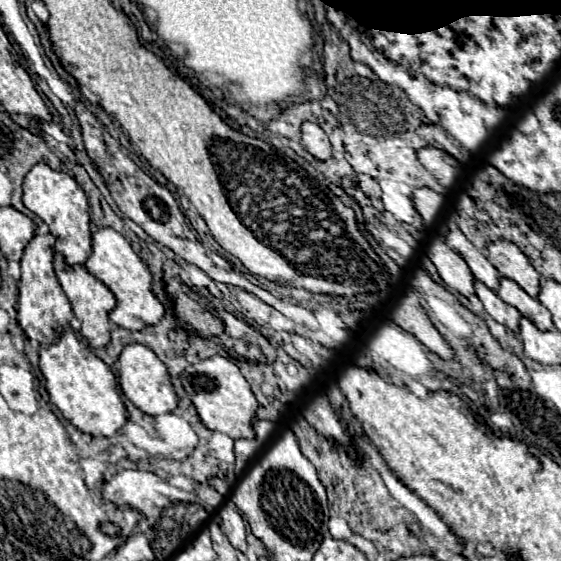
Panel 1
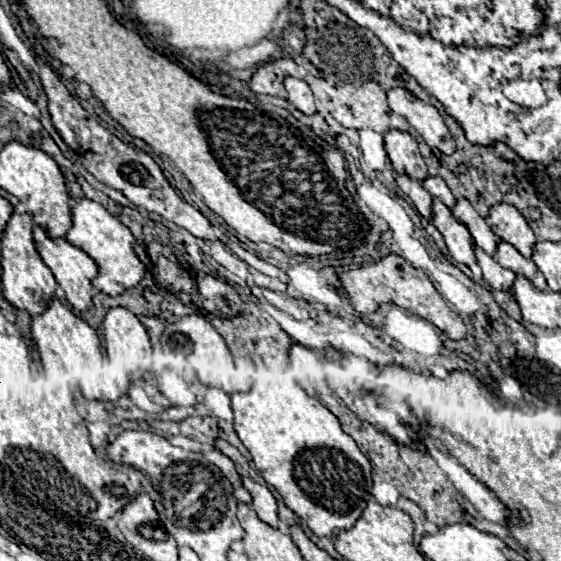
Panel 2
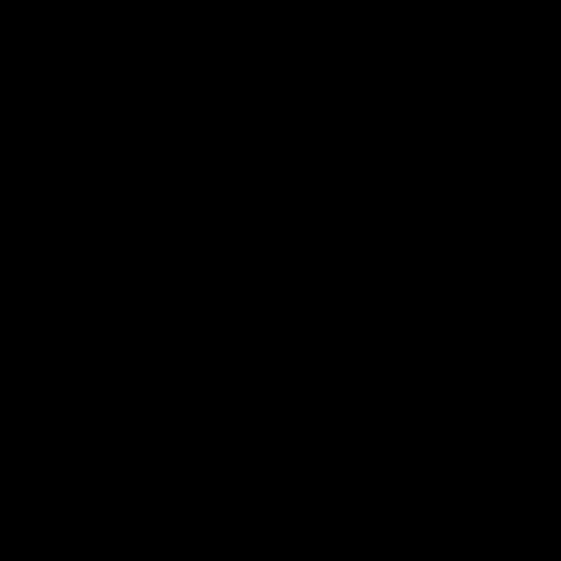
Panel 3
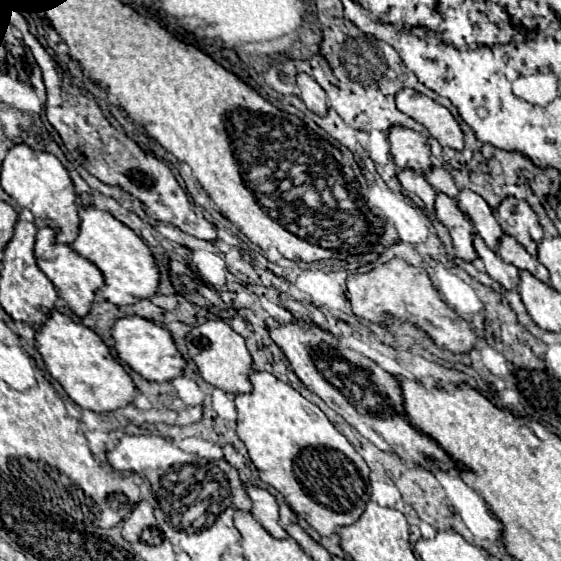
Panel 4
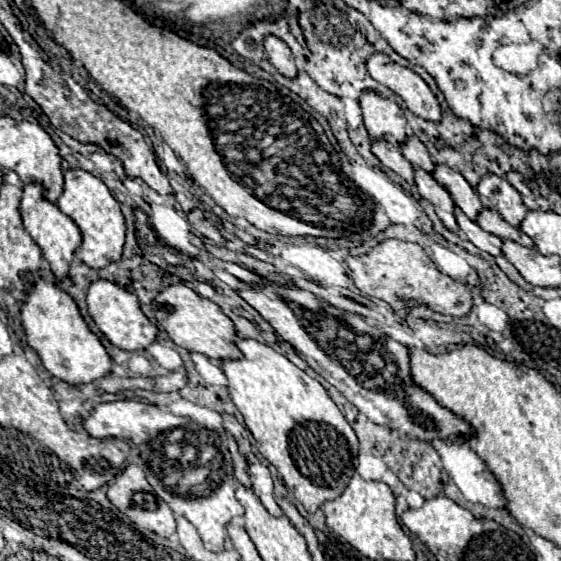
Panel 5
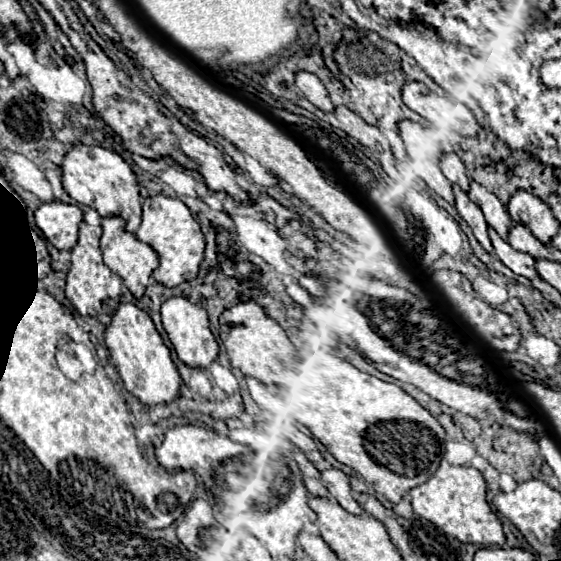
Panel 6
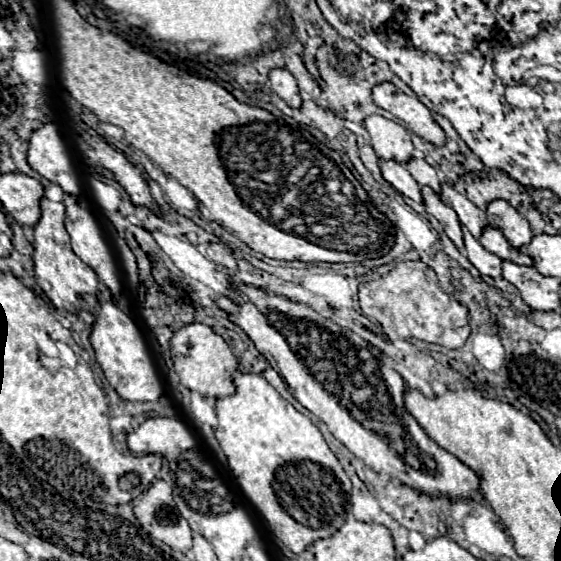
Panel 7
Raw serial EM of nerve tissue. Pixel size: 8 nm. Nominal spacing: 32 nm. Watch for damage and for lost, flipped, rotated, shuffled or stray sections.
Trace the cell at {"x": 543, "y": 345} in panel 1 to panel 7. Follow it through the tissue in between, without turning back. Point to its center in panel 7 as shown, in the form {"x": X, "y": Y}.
{"x": 542, "y": 293}

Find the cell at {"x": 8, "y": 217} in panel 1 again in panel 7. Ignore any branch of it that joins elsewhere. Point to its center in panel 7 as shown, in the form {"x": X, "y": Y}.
{"x": 21, "y": 193}

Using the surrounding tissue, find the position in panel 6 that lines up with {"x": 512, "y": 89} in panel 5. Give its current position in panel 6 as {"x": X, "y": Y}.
{"x": 552, "y": 105}

